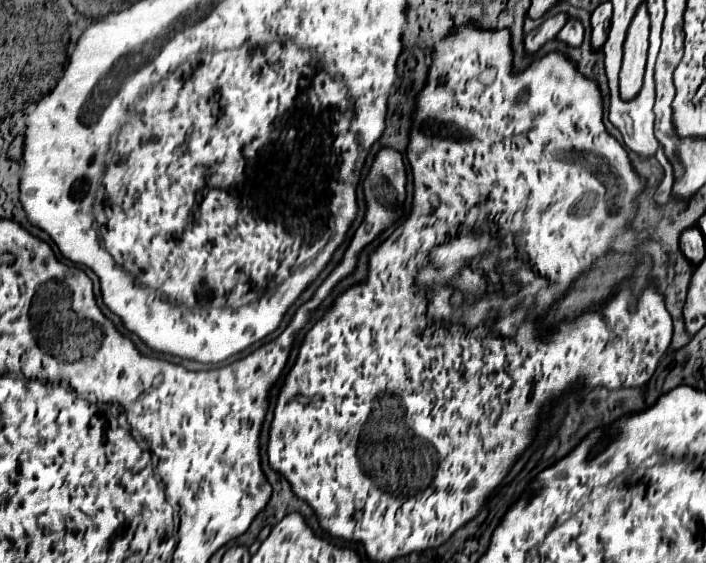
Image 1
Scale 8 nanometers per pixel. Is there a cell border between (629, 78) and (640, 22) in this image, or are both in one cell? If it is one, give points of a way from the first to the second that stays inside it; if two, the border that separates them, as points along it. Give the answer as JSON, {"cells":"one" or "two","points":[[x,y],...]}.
{"cells":"one","points":[[638,50]]}

